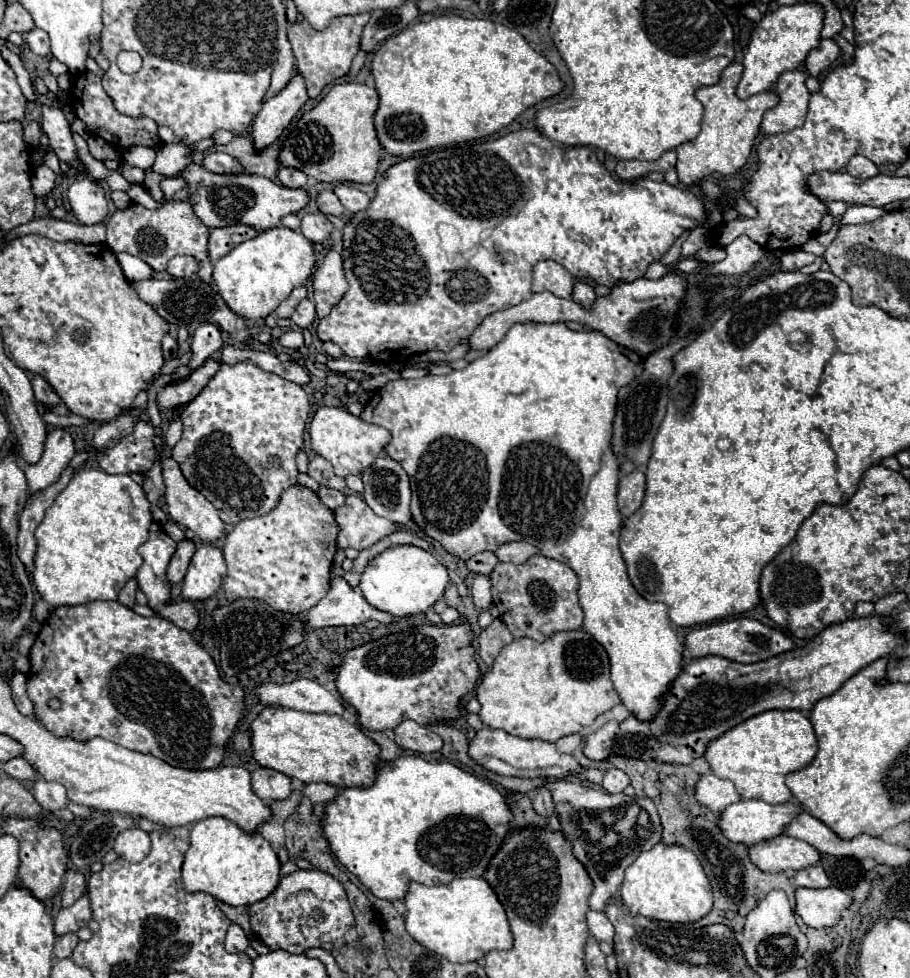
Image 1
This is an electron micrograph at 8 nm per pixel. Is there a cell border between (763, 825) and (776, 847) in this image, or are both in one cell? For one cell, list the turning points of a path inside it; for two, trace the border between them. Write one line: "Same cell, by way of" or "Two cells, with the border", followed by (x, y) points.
Two cells, with the border (749, 847), (754, 846), (759, 842), (763, 842), (763, 840), (770, 840), (771, 838), (775, 838), (775, 836), (780, 836), (781, 834), (785, 833)

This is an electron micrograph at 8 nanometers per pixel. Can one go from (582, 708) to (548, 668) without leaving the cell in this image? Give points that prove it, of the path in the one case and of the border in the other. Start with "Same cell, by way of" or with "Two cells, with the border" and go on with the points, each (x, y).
Same cell, by way of (563, 691)

